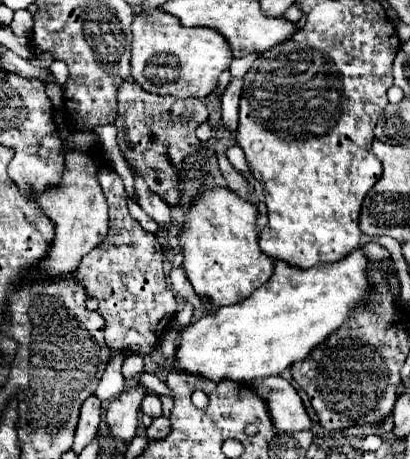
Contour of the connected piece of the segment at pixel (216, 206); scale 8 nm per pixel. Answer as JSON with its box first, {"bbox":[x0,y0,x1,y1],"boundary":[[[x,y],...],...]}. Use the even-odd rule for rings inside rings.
{"bbox":[177,187,273,311],"boundary":[[[211,187],[201,189],[193,203],[187,207],[185,223],[177,235],[181,253],[183,253],[183,269],[187,273],[187,279],[191,281],[195,293],[199,297],[207,297],[213,307],[209,311],[217,311],[219,305],[233,305],[247,299],[257,287],[261,287],[273,273],[273,259],[265,255],[259,249],[259,233],[257,233],[257,207],[245,199],[239,197],[229,187]]]}

